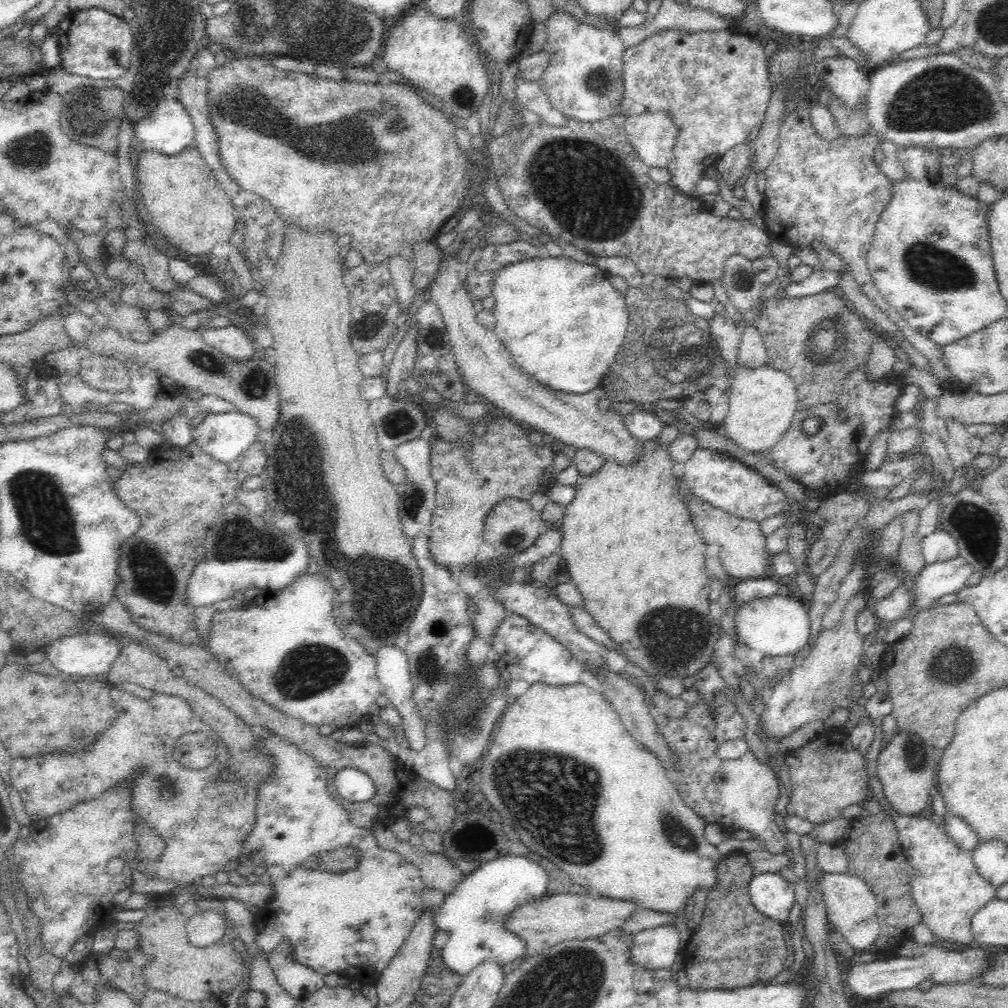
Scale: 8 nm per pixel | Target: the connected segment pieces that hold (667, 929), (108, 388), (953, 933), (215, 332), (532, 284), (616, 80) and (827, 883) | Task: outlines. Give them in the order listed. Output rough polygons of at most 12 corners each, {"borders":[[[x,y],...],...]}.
{"borders":[[[680,931],[633,934],[631,961],[664,972],[683,950]],[[93,354],[78,373],[87,386],[120,394],[132,385],[124,361]],[[892,814],[935,941],[974,944],[997,887],[942,826]],[[236,325],[198,330],[202,340],[234,360],[259,350]],[[593,264],[493,281],[494,333],[551,390],[600,386],[629,326]],[[560,11],[545,21],[538,80],[565,117],[592,122],[622,100],[618,29]],[[825,873],[827,919],[856,952],[871,949],[882,910],[864,879]]]}

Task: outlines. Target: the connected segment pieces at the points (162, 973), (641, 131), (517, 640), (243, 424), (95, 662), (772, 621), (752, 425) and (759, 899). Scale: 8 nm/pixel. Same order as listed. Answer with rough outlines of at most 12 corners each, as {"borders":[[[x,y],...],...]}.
{"borders":[[[170,892],[146,894],[137,923],[151,961],[146,984],[182,1000],[221,1004],[242,980],[224,904],[224,936],[190,944],[182,909]],[[666,111],[625,117],[634,153],[667,168],[678,126]],[[509,613],[493,636],[508,681],[581,682],[582,664],[545,630]],[[233,410],[199,417],[193,441],[229,463],[261,435]],[[82,633],[44,651],[68,679],[112,671],[116,637]],[[780,594],[738,607],[735,630],[764,657],[810,638],[807,604]],[[708,319],[729,369],[722,424],[742,450],[766,452],[800,408],[795,383],[738,362],[741,330]],[[780,873],[748,882],[751,903],[781,924],[794,905],[793,882]]]}

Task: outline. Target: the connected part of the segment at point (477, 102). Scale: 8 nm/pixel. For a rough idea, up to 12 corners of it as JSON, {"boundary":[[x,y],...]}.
{"boundary":[[422,6],[382,58],[455,120],[478,113],[490,63],[459,19]]}

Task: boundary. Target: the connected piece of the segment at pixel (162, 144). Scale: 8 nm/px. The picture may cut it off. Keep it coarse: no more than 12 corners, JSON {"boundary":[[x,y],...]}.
{"boundary":[[160,100],[133,129],[166,156],[195,142],[191,114]]}

